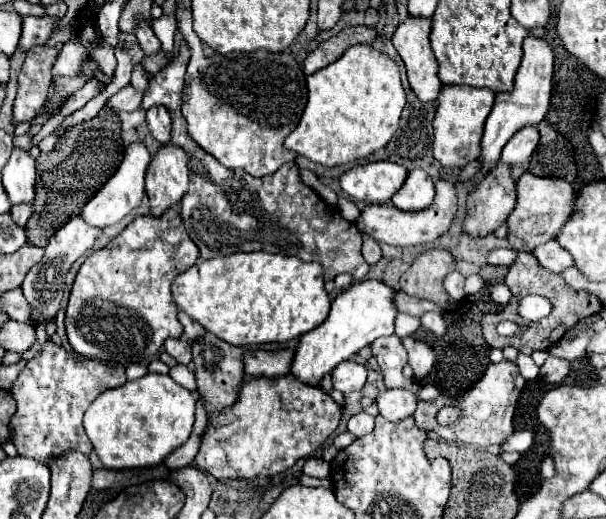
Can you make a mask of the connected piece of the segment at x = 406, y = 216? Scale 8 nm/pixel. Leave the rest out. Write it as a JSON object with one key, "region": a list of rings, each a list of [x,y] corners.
{"region":[[[437,181],[435,199],[429,209],[421,209],[417,213],[405,213],[393,205],[367,205],[355,223],[361,227],[361,231],[369,233],[377,241],[383,241],[383,243],[389,243],[395,247],[411,247],[411,245],[429,243],[433,239],[441,237],[449,229],[455,211],[457,211],[457,195],[455,195],[453,183]]]}

